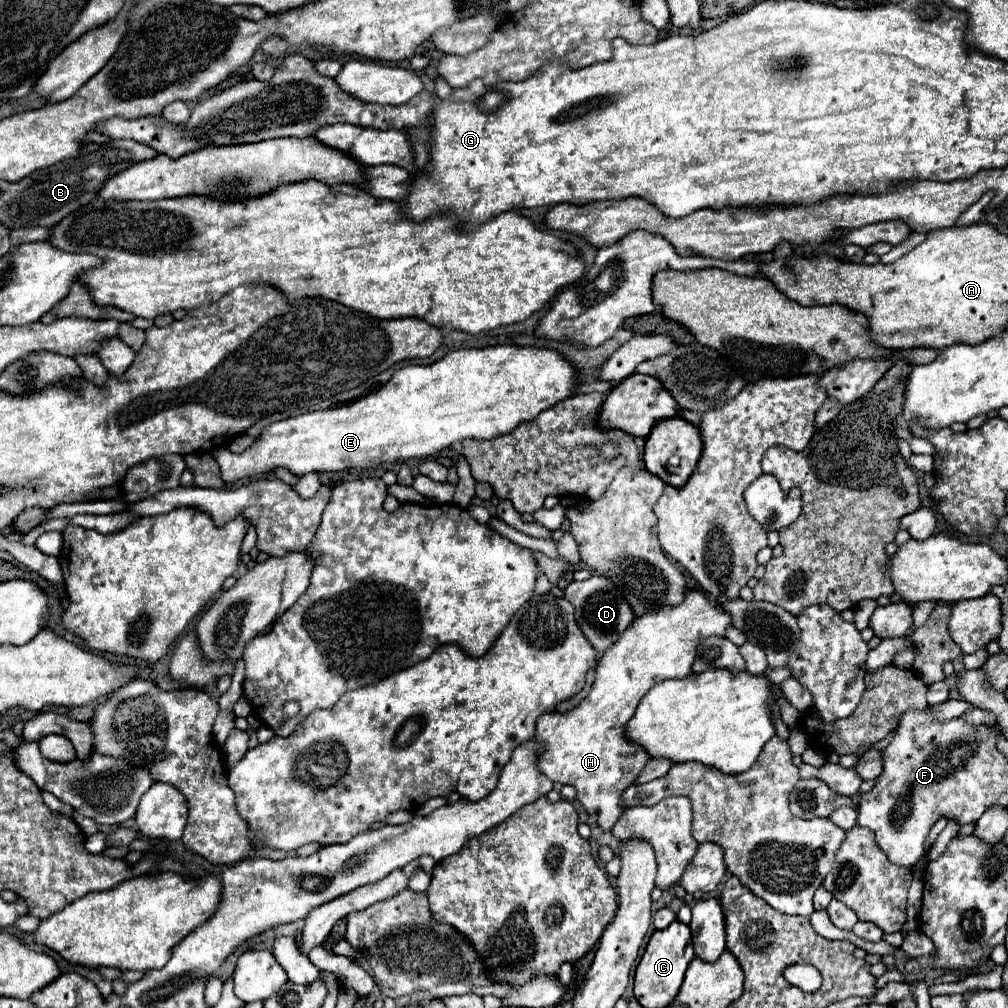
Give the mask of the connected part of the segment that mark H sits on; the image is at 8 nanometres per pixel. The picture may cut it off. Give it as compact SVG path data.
M687 590L681 604L675 608L659 608L645 612L643 616L637 616L631 622L631 628L619 636L615 642L615 648L609 648L597 662L595 668L595 684L591 686L589 696L575 706L569 712L545 712L537 720L537 736L535 740L545 744L545 752L539 758L539 770L547 774L557 784L569 784L577 790L577 798L585 806L589 814L597 812L597 824L603 830L611 830L613 824L619 820L623 808L619 806L619 798L623 790L631 784L635 784L635 778L643 770L643 766L649 762L647 752L641 748L629 744L625 740L625 724L635 714L637 704L641 698L659 682L669 678L685 678L691 674L691 666L697 656L697 646L707 636L725 636L725 630L733 624L733 618L723 606L713 602L709 596L705 596L699 590Z

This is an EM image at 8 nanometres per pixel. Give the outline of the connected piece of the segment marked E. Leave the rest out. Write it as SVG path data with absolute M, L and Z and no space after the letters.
M489 346L453 350L441 360L417 366L409 364L399 368L387 384L367 396L319 412L305 412L295 418L269 424L261 436L241 454L233 454L227 448L219 450L221 478L227 486L243 478L255 478L271 474L283 466L295 476L309 472L337 472L347 468L373 468L383 462L399 462L409 458L425 458L449 448L453 442L475 438L489 440L507 434L517 428L519 422L535 420L539 412L555 406L559 400L573 396L577 388L577 372L561 354L549 348L519 348L519 346Z

